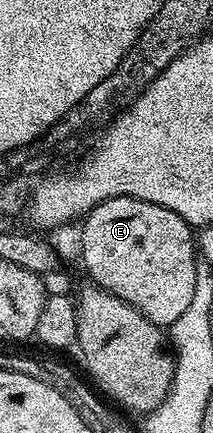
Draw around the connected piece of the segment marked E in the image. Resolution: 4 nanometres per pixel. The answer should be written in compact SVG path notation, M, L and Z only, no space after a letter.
M113 197L109 201L105 201L93 208L82 220L81 226L83 226L83 267L87 270L88 277L91 278L88 280L94 286L113 293L113 297L121 297L121 301L133 305L133 309L137 309L146 319L153 321L157 326L164 329L170 328L171 323L177 321L177 317L181 317L181 313L185 313L185 309L189 306L189 301L193 301L197 239L193 234L193 228L177 213L173 213L173 209L161 209L161 205L153 205L153 201L137 201L133 197Z

